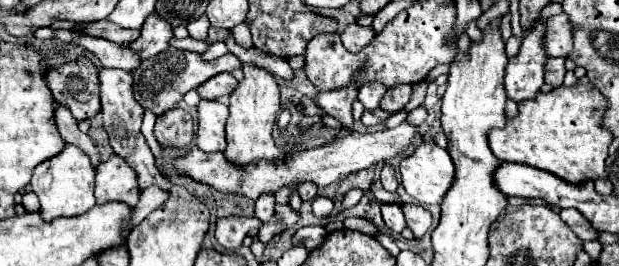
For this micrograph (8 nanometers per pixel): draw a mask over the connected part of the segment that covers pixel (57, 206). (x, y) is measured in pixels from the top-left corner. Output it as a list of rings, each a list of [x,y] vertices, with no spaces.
[[[67,144],[61,154],[41,162],[33,170],[31,190],[39,196],[39,214],[41,220],[49,222],[59,216],[79,216],[96,205],[94,196],[95,168],[89,158],[73,144]]]

